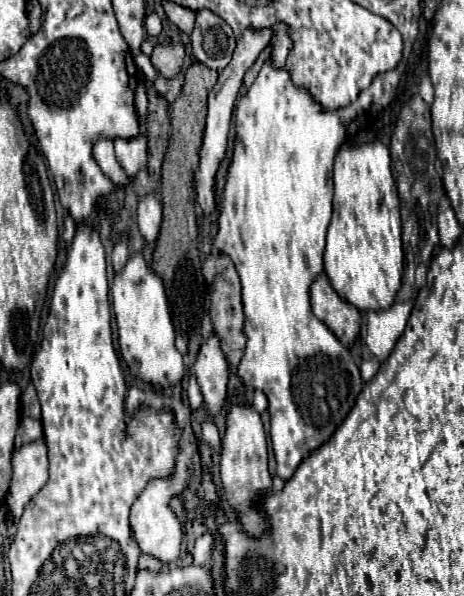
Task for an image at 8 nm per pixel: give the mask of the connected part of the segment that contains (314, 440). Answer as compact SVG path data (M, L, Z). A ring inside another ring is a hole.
M267 59L255 79L255 83L249 87L249 91L239 99L237 109L235 109L235 127L237 127L237 141L235 141L235 149L233 149L233 157L227 169L227 177L225 177L225 185L221 187L221 209L219 209L219 217L217 217L217 235L213 239L213 247L217 251L221 251L223 255L231 257L239 279L241 279L241 287L243 287L243 311L245 311L245 323L243 323L243 333L247 337L247 345L245 345L245 353L237 365L237 377L243 385L243 389L255 391L261 389L267 399L269 399L269 415L271 415L271 442L273 451L275 451L275 461L277 461L277 475L287 481L293 477L295 469L301 465L301 461L317 451L323 443L327 443L331 439L331 435L337 431L337 427L343 423L343 419L347 417L347 413L351 411L351 407L357 401L357 395L363 389L361 383L361 375L359 375L359 367L355 365L351 353L347 347L341 345L341 341L327 329L327 325L323 321L319 321L309 305L309 287L313 283L313 279L323 271L323 249L325 249L325 235L327 235L327 227L331 221L331 201L333 201L333 157L337 153L337 149L347 141L349 137L349 125L357 123L357 117L367 113L367 107L359 101L341 107L341 109L323 109L311 95L309 89L305 87L295 87L291 73L285 67L275 67L273 59Z

